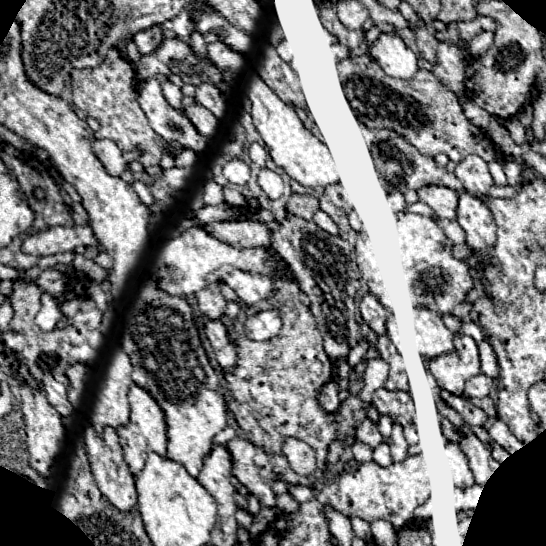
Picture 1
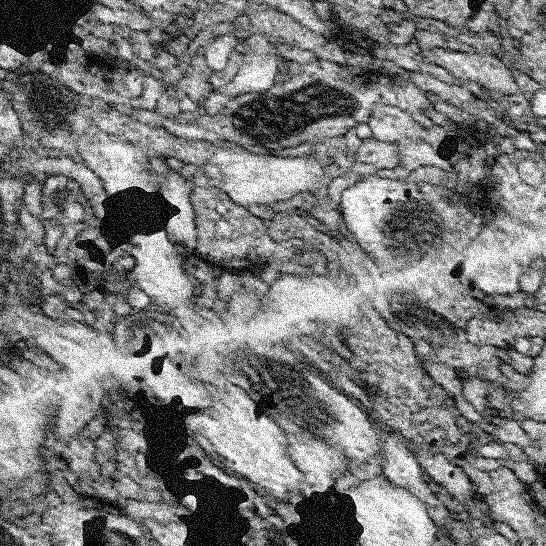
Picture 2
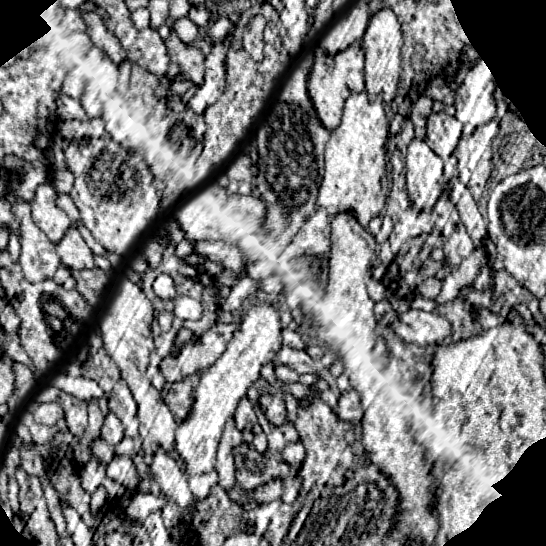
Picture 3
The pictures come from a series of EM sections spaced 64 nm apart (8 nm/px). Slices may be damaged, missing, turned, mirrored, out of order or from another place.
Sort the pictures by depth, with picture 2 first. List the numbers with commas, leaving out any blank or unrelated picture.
2, 3, 1

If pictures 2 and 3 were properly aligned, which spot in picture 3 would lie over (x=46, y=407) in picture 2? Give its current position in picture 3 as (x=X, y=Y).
(x=444, y=353)

